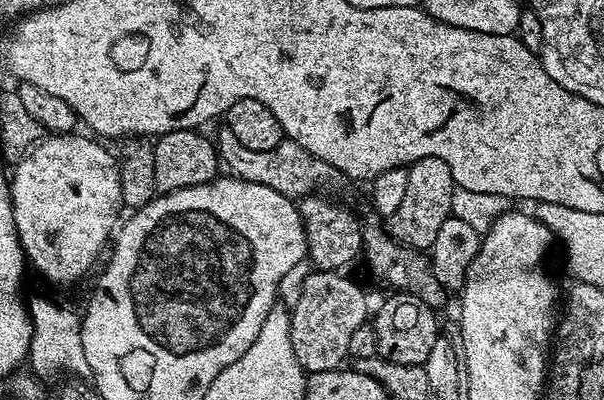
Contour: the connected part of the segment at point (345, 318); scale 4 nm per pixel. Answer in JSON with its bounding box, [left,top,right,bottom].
[289,271,370,373]

